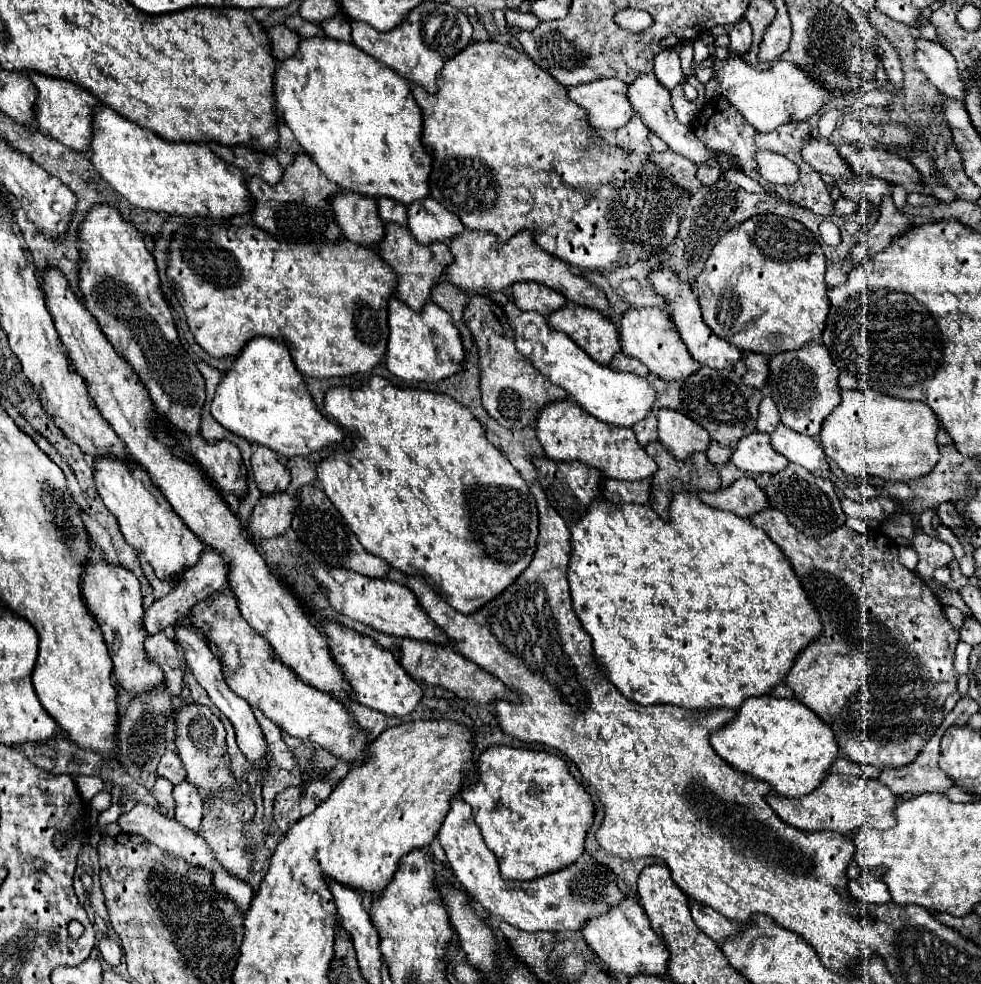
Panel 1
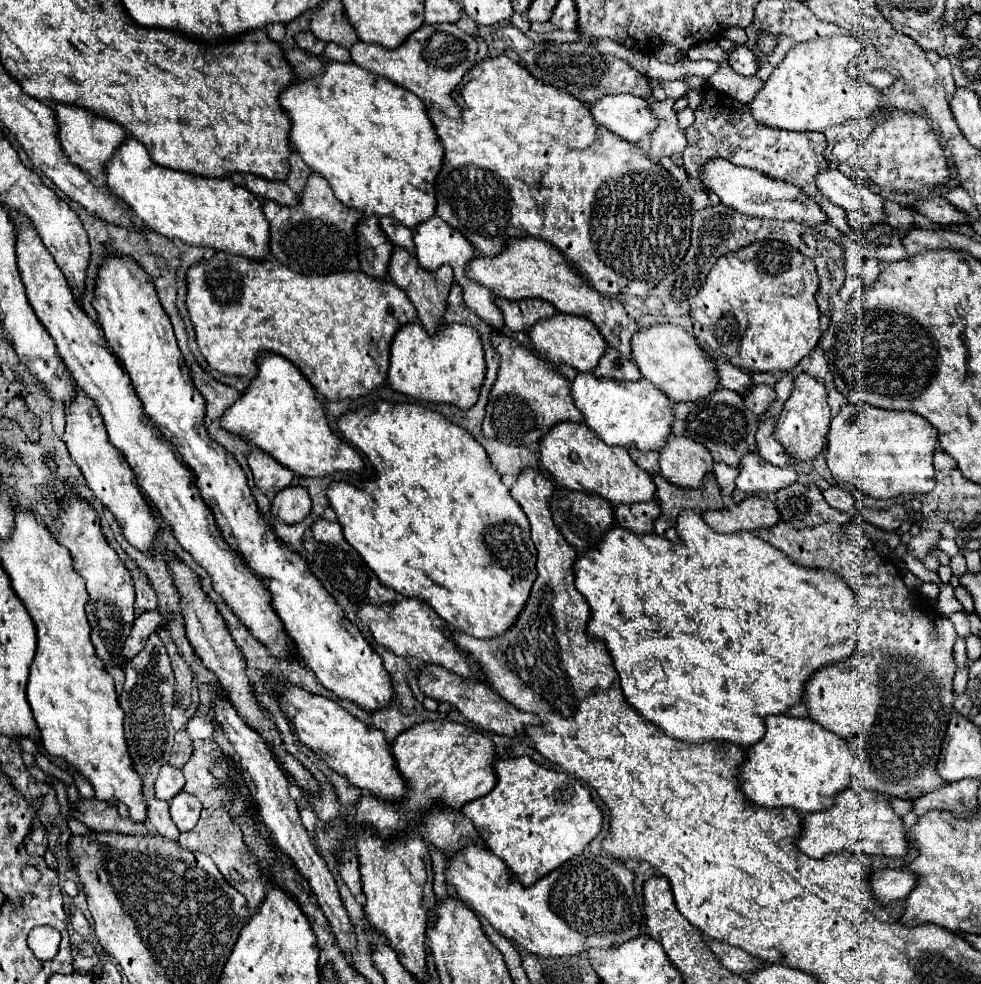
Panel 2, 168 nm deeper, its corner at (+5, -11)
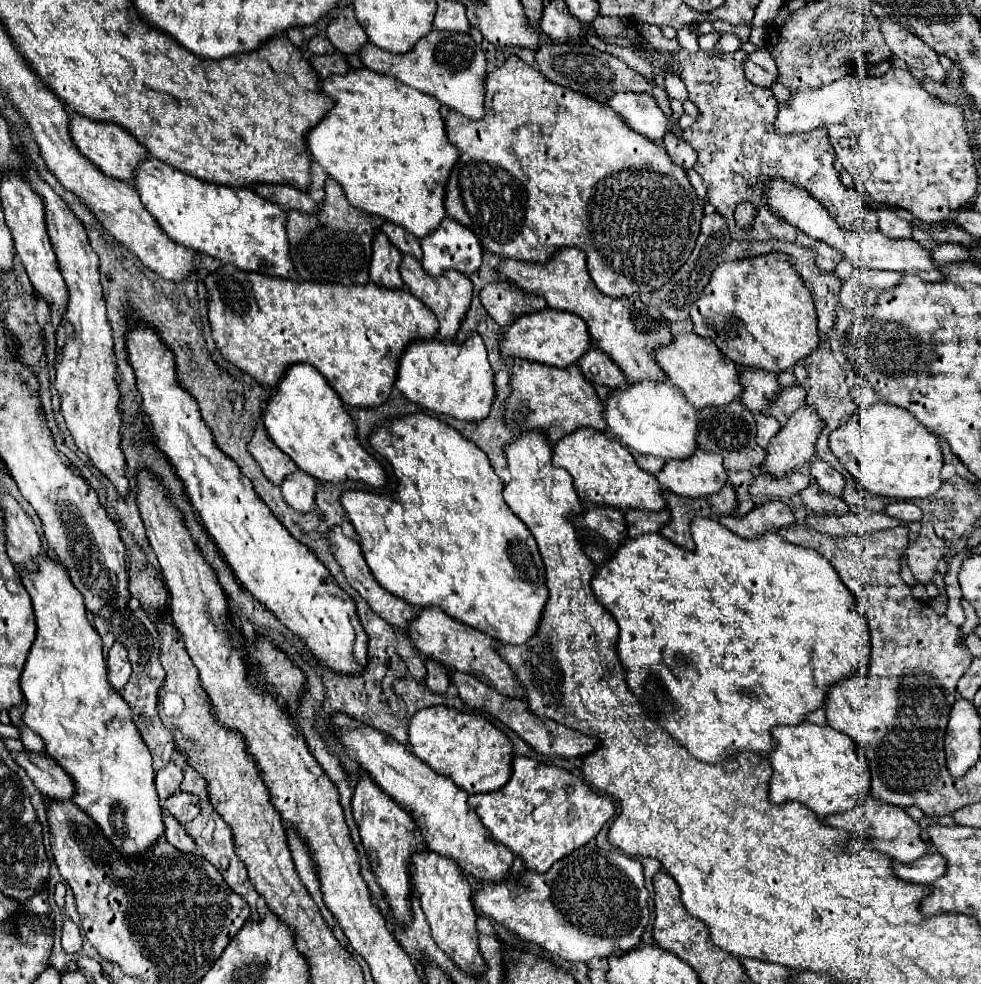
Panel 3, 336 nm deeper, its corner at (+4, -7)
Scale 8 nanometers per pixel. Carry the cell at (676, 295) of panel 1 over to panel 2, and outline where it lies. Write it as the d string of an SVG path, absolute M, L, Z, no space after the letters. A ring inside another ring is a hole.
M715 362L715 372L717 372L717 378L719 378L719 384L727 390L735 390L739 394L745 396L745 392L749 392L749 386L751 386L751 380L749 380L749 374L743 372L741 368L729 364L729 362Z

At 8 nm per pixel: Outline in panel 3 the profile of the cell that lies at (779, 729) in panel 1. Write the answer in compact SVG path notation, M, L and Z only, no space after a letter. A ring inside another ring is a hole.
M802 722L798 726L776 726L772 730L778 746L768 754L774 776L770 780L770 802L800 802L818 818L840 814L860 804L870 792L870 768L856 742L830 726Z

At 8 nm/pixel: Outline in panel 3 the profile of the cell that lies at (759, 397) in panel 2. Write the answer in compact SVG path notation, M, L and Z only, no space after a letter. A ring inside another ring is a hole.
M792 386L792 388L782 388L780 396L776 400L776 404L772 404L772 408L768 408L766 414L774 416L782 426L788 422L788 418L800 410L804 406L806 400L806 390L802 386Z

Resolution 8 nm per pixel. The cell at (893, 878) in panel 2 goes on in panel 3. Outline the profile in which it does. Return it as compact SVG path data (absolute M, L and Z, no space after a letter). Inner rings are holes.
M924 854L922 858L902 864L894 862L894 872L898 878L914 884L932 884L946 872L946 860L938 854Z

